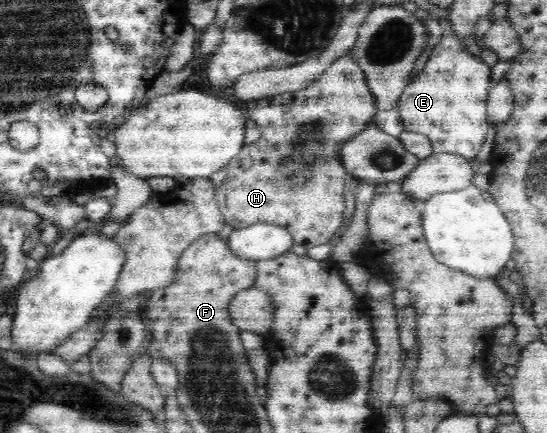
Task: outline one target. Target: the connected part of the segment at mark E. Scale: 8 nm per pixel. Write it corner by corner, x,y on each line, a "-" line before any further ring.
442,19
439,25
441,26
439,33
441,41
431,51
424,68
404,88
397,103
397,110
404,121
405,130
426,135
432,143
432,151
456,153
471,160
478,154
489,128
486,112
487,96
492,88
491,68
486,64
478,63
476,58
465,50
458,35
452,31
448,20

